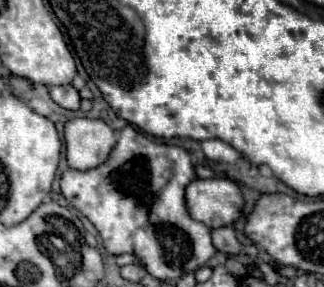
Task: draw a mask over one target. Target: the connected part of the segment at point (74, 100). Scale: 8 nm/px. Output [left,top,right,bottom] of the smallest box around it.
[50,85,80,111]

